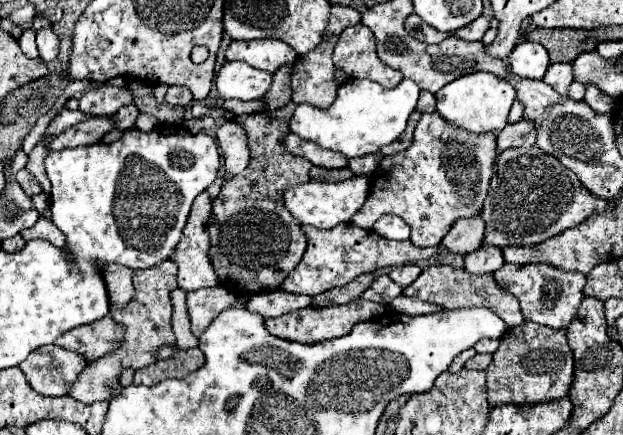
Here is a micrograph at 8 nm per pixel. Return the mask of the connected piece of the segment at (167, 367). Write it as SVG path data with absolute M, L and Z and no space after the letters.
M188 348L188 350L176 350L172 358L158 360L156 364L150 364L142 370L136 370L134 374L134 384L144 384L152 386L158 384L166 378L184 378L190 372L198 370L206 362L204 354L200 348Z

